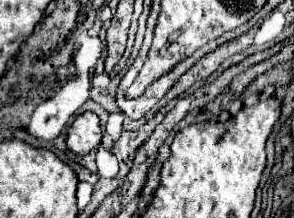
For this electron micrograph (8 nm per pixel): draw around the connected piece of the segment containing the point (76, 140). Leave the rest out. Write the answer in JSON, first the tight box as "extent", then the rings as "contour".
{"extent":[67,112,101,154],"contour":[[[95,112],[79,114],[67,132],[67,148],[77,154],[87,154],[89,150],[101,144],[101,126],[99,116]]]}

